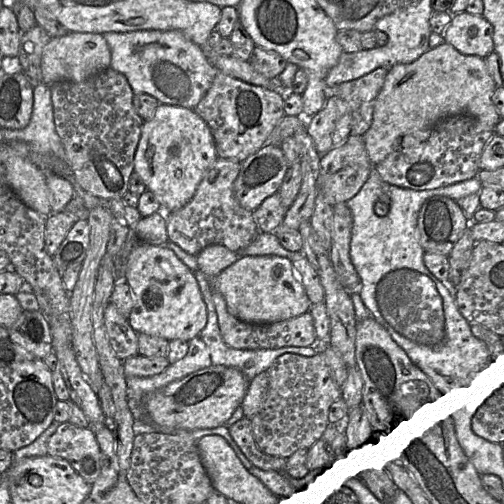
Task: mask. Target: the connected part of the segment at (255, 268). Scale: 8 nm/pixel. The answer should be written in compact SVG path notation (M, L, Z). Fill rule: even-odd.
M275 255L239 257L218 276L209 279L212 280L212 290L223 295L228 312L247 323L284 321L309 312L312 306L288 258Z

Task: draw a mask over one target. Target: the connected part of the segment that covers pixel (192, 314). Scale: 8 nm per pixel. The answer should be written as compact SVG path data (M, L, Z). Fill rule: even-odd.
M139 243L126 264L126 282L134 293L134 307L128 321L136 333L171 340L200 336L207 324L207 307L192 270L165 246Z

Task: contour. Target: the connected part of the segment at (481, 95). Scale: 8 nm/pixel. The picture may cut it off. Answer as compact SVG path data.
M445 41L411 63L393 65L376 97L372 124L363 135L370 162L376 165L401 145L414 147L427 140L434 126L447 117L469 115L495 129L501 120L492 102L496 88L484 58L464 55Z

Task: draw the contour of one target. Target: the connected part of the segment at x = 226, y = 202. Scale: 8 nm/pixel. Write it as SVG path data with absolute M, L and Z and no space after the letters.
M218 157L207 170L192 199L180 209L166 214L169 241L190 255L197 256L204 248L218 244L231 251L242 251L258 236L253 211L243 208L235 197L234 182L240 172L237 161Z

